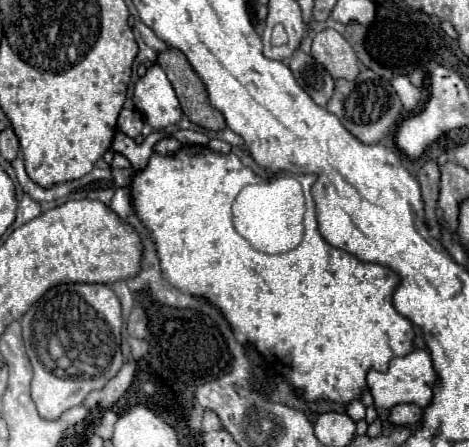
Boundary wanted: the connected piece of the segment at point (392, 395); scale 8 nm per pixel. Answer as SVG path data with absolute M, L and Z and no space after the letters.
M414 348L410 354L402 356L402 358L394 358L388 364L386 372L378 372L378 370L370 370L366 376L368 382L368 390L374 398L374 406L380 410L388 410L396 404L416 404L420 408L426 408L432 400L432 384L436 380L436 372L432 368L432 358L426 350L422 348Z

